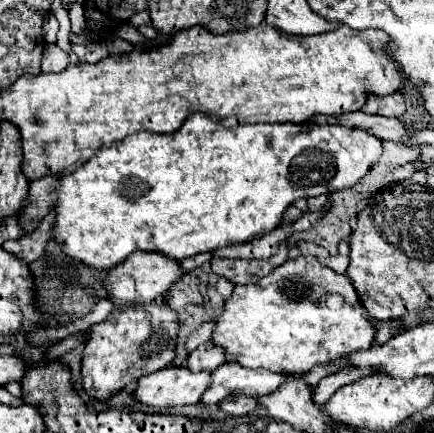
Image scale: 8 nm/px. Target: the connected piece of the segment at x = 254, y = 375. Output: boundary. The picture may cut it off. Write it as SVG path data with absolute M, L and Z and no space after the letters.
M223 364L211 374L211 384L199 400L203 406L219 404L231 394L245 394L251 398L267 396L285 384L285 374L275 374L271 370L249 370L239 364Z

